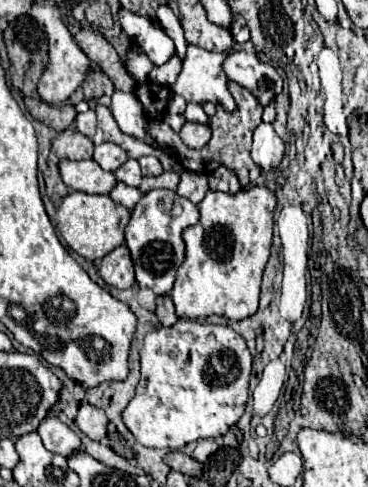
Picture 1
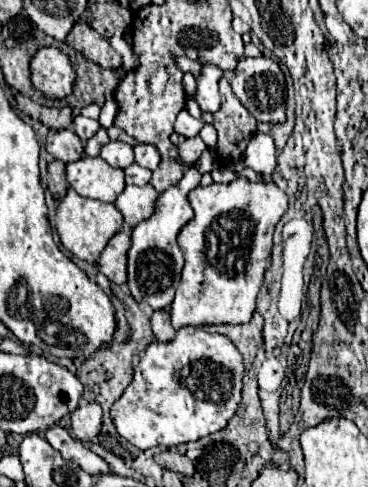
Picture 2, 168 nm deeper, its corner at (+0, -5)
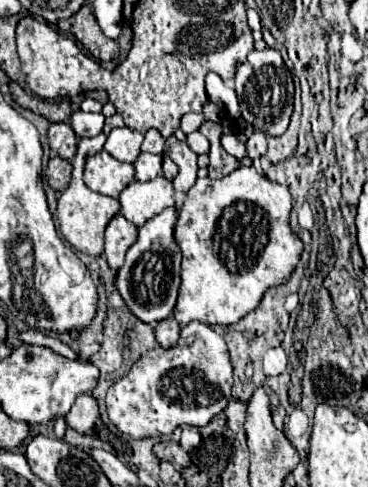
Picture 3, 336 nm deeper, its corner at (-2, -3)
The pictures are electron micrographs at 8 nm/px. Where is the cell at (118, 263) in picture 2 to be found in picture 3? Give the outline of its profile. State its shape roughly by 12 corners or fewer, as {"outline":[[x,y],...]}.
{"outline":[[115,214],[105,230],[105,258],[123,266],[137,228]]}

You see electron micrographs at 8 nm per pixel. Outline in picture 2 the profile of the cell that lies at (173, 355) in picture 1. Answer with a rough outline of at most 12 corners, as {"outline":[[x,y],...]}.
{"outline":[[179,328],[151,342],[111,406],[141,450],[223,430],[243,356]]}

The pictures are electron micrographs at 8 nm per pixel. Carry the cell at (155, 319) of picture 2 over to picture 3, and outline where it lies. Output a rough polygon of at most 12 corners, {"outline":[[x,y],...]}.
{"outline":[[173,316],[155,326],[161,348],[171,348],[179,338],[179,324]]}

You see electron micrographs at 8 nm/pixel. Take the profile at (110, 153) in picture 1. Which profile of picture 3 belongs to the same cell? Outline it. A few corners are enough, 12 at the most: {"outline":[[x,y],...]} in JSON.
{"outline":[[113,128],[103,150],[119,162],[141,154],[141,132]]}

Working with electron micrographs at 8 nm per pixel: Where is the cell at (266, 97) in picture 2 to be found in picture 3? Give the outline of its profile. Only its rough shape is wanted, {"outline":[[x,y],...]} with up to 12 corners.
{"outline":[[253,50],[237,68],[243,120],[281,136],[293,78],[279,50]]}

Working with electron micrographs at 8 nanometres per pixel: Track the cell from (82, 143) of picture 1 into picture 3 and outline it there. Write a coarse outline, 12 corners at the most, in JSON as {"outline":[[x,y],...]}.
{"outline":[[67,122],[49,126],[49,146],[71,160],[77,136]]}

